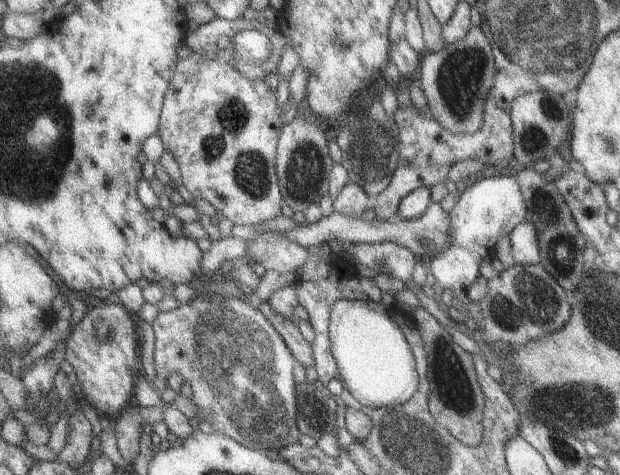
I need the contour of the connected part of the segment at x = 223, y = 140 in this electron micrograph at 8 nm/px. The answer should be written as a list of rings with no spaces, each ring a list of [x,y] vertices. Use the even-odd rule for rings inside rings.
[[[194,51],[177,59],[163,95],[155,134],[176,161],[181,183],[193,199],[204,199],[234,226],[254,226],[280,215],[282,197],[274,161],[281,122],[274,95],[264,78],[248,79],[230,61],[221,57],[208,59]]]

